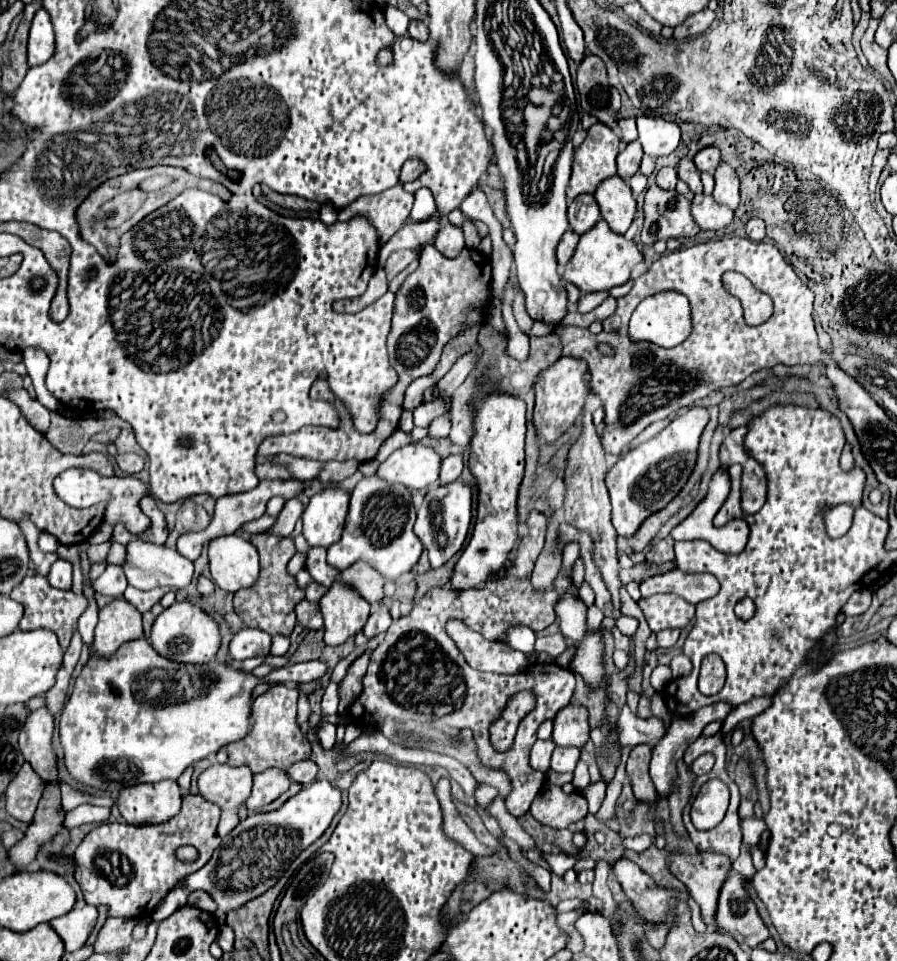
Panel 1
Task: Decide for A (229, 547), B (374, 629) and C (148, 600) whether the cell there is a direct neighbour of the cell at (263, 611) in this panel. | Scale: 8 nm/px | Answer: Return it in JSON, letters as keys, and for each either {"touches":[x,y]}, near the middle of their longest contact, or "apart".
{"A":{"touches":[258,563]},"B":"apart","C":"apart"}

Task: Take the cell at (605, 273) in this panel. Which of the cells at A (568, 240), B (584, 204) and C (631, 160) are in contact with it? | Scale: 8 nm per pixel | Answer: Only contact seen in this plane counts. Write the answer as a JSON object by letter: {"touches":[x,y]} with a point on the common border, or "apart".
{"A":{"touches":[571,257]},"B":{"touches":[590,229]},"C":"apart"}

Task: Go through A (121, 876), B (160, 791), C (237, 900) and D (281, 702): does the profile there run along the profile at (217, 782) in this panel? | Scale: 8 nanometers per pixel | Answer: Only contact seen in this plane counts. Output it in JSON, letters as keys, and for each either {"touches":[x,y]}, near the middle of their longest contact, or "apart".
{"A":{"touches":[219,812]},"B":"apart","C":{"touches":[231,829]},"D":{"touches":[240,766]}}

